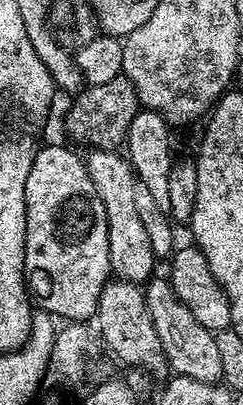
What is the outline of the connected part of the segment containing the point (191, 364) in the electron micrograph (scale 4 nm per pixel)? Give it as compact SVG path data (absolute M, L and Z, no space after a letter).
M155 276L146 283L145 297L149 316L163 345L163 354L167 357L168 367L178 377L192 378L202 382L218 383L222 379L221 355L217 353L217 340L213 331L205 328L193 317L193 312L181 304L181 300L166 277Z

